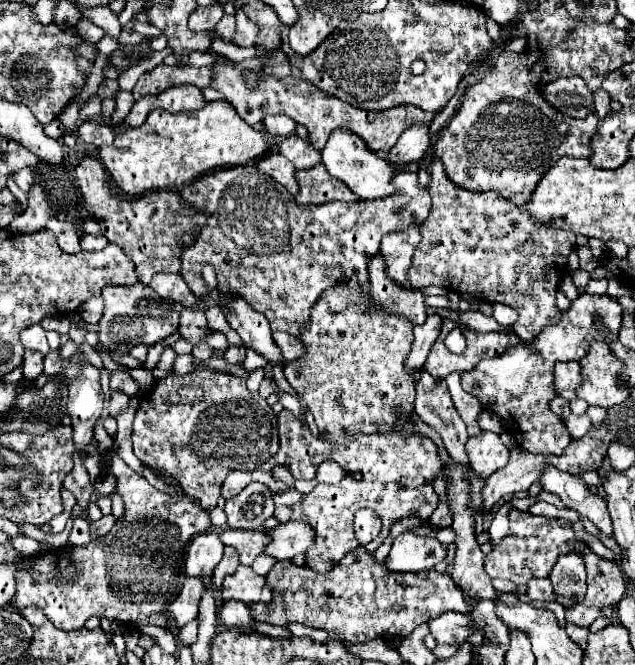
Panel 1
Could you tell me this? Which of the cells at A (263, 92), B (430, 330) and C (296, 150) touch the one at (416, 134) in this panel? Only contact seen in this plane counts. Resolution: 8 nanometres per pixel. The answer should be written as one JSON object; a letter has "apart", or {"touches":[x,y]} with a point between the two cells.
{"A":{"touches":[405,131]},"B":"apart","C":"apart"}

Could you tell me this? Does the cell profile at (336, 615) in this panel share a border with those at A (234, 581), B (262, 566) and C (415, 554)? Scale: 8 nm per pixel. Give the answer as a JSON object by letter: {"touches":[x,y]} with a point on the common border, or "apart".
{"A":{"touches":[270,591]},"B":{"touches":[271,567]},"C":{"touches":[405,571]}}

